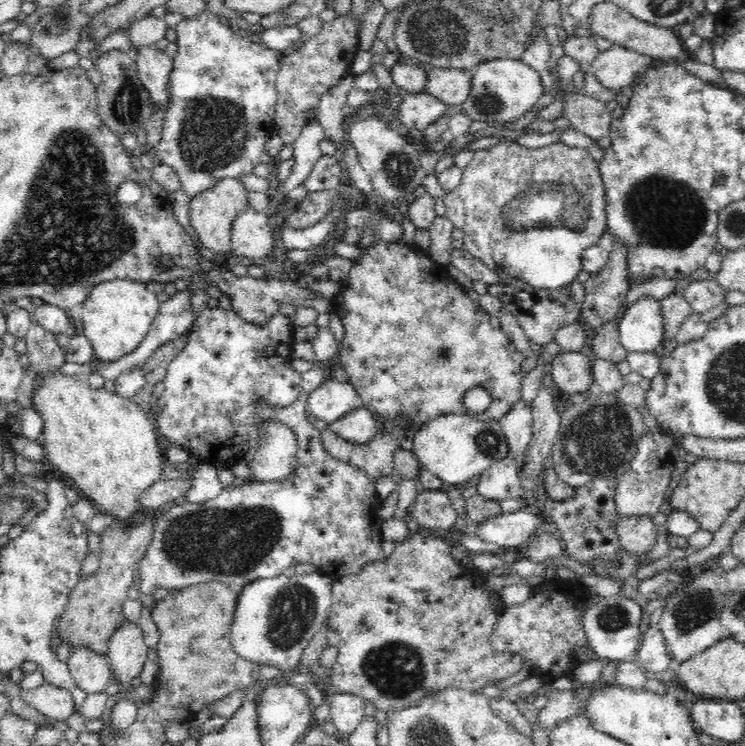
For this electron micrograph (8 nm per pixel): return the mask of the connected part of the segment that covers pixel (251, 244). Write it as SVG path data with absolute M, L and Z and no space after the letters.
M246 205L235 214L231 224L232 254L238 259L255 262L274 254L268 216L254 206Z

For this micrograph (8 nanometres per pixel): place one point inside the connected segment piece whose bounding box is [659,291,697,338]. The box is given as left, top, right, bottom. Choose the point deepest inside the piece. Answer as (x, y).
(675, 306)

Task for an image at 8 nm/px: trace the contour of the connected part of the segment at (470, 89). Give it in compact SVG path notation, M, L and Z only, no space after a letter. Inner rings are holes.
M434 67L429 72L428 93L452 107L462 106L474 92L474 75L466 69Z

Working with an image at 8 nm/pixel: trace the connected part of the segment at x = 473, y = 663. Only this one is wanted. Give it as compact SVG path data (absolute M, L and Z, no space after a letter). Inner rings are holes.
M416 532L412 536L398 543L398 548L390 555L386 562L374 562L373 565L366 566L364 573L358 577L342 578L333 582L331 588L331 605L329 615L325 626L327 632L338 632L341 642L337 647L339 649L338 659L332 666L334 674L325 677L324 681L337 686L342 693L350 693L365 698L372 702L376 708L384 710L386 713L402 713L408 708L420 706L420 702L426 698L434 698L446 689L465 690L466 692L480 693L486 686L500 684L514 674L518 674L524 668L526 657L524 653L514 653L508 650L496 650L493 646L494 632L498 630L501 616L504 614L507 606L502 603L500 593L492 590L488 586L488 574L480 571L474 566L462 565L458 559L452 555L448 546L440 537L426 537Z

